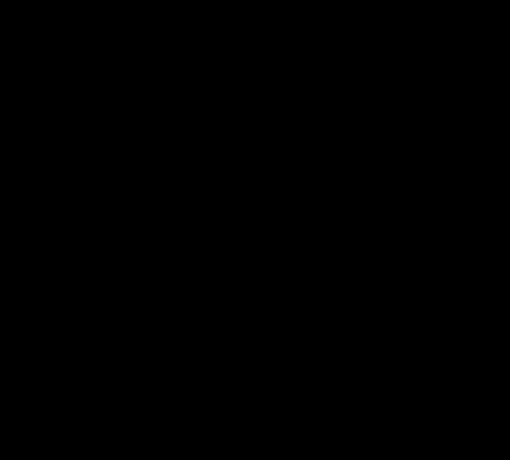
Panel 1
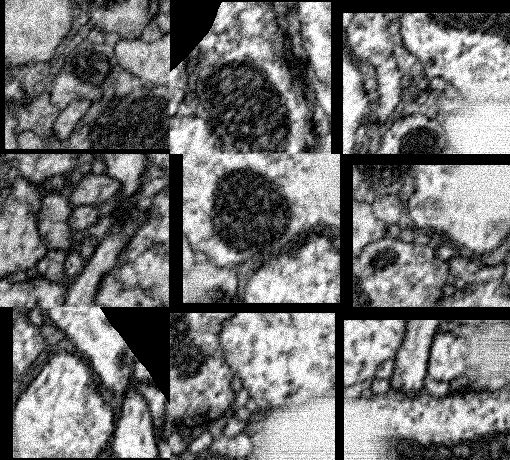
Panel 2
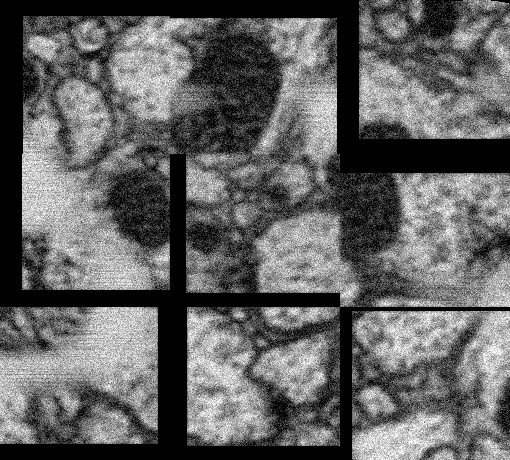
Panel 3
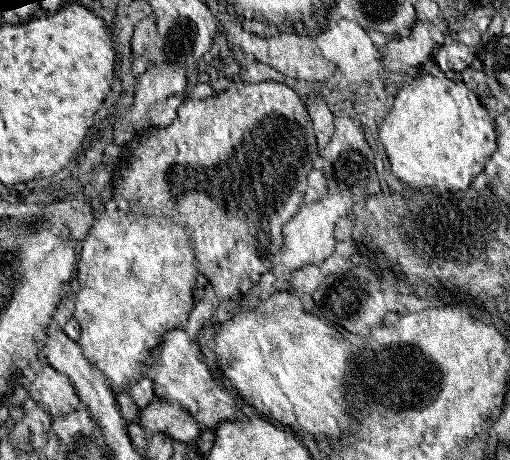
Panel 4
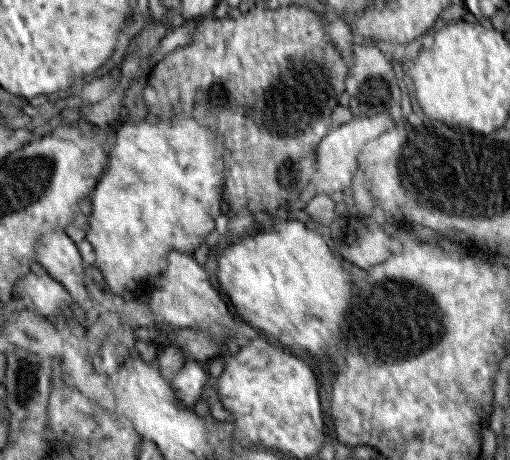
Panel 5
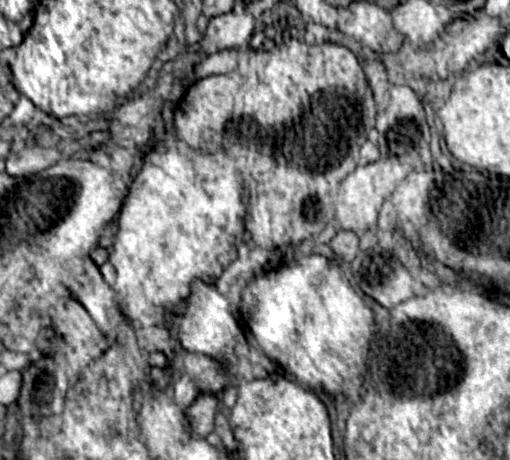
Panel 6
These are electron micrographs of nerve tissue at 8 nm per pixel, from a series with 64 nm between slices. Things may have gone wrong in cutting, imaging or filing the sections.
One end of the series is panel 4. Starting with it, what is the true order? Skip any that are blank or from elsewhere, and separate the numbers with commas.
4, 2, 6, 5, 3

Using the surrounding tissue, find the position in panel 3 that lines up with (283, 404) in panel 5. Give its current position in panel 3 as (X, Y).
(422, 316)

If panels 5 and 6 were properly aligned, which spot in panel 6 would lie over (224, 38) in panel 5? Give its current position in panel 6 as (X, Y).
(257, 69)

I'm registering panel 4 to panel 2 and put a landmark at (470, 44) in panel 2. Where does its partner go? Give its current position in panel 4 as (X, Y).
(233, 133)

